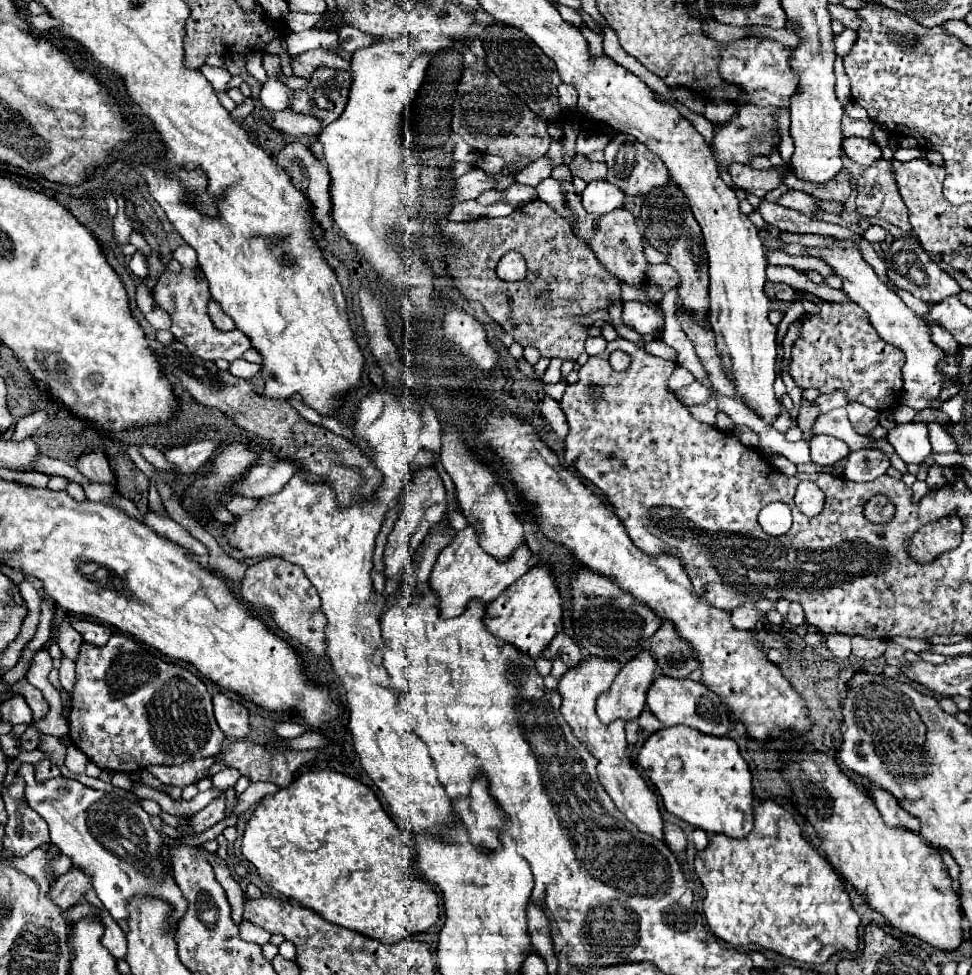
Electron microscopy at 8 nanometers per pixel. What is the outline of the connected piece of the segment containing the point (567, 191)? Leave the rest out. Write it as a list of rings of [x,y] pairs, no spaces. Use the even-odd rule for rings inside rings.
[[[562,181],[562,191],[566,195],[566,201],[568,201],[568,209],[572,209],[576,213],[576,225],[572,225],[578,233],[580,239],[588,241],[594,255],[598,257],[598,261],[606,267],[606,271],[610,271],[612,275],[616,275],[620,281],[636,287],[636,289],[644,289],[644,271],[648,267],[648,261],[644,257],[644,251],[642,251],[642,235],[634,223],[634,215],[620,207],[612,213],[606,213],[606,215],[590,215],[582,209],[582,203],[580,203],[580,195],[576,195],[572,183],[564,183]]]

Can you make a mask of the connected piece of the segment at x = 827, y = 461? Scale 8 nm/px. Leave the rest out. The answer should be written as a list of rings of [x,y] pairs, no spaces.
[[[816,435],[810,441],[810,457],[818,465],[832,465],[850,453],[848,445],[836,437]]]

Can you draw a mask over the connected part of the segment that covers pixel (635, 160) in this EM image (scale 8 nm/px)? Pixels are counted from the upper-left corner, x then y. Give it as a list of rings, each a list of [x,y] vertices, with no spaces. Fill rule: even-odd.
[[[618,133],[618,137],[614,137],[606,149],[606,165],[608,165],[608,177],[606,181],[616,185],[618,189],[624,191],[624,195],[628,197],[636,197],[636,195],[646,195],[650,193],[654,187],[666,185],[670,181],[668,169],[664,167],[664,163],[660,161],[660,157],[656,157],[654,153],[648,153],[646,145],[634,141],[632,137],[628,137],[626,133]]]

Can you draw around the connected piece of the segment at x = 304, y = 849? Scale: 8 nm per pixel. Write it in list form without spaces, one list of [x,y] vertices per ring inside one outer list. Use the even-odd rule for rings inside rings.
[[[308,771],[308,773],[300,775],[288,787],[280,789],[278,793],[264,797],[260,801],[260,805],[254,809],[254,815],[252,815],[252,819],[246,825],[246,831],[244,831],[244,837],[242,837],[242,855],[258,869],[258,875],[260,875],[260,879],[266,885],[274,887],[276,891],[280,891],[282,895],[286,895],[286,897],[290,897],[294,901],[298,901],[304,907],[314,909],[326,921],[330,921],[334,925],[340,925],[340,927],[346,927],[350,931],[358,931],[364,937],[370,937],[370,939],[376,939],[376,941],[382,941],[382,943],[394,943],[394,941],[400,941],[400,939],[404,939],[408,935],[416,935],[416,933],[428,931],[438,921],[438,913],[440,911],[438,911],[436,889],[430,887],[428,883],[424,883],[418,877],[416,869],[412,867],[410,855],[408,855],[408,847],[402,841],[402,831],[386,815],[386,811],[382,809],[380,801],[376,799],[376,795],[374,795],[374,791],[370,787],[366,787],[360,781],[354,781],[352,777],[346,777],[342,773],[336,773],[336,771]]]

